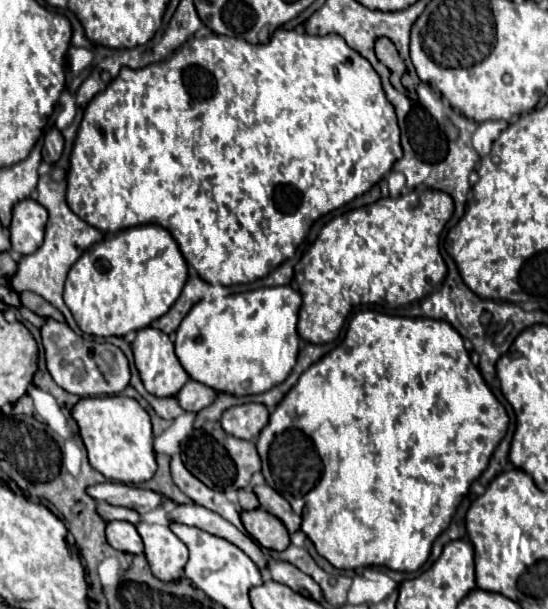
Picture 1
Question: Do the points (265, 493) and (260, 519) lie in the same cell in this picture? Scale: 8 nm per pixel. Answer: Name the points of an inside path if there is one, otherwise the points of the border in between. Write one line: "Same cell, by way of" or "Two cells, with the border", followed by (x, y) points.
Two cells, with the border (260, 507), (279, 518), (290, 535)

